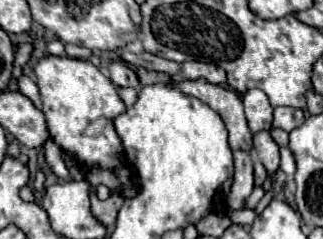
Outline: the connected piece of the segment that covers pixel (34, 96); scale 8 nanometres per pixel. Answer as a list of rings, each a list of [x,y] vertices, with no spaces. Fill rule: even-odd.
[[[21,75],[21,77],[19,77],[19,91],[21,91],[25,97],[29,97],[37,109],[41,109],[39,89],[37,89],[37,85],[35,85],[27,75]]]

